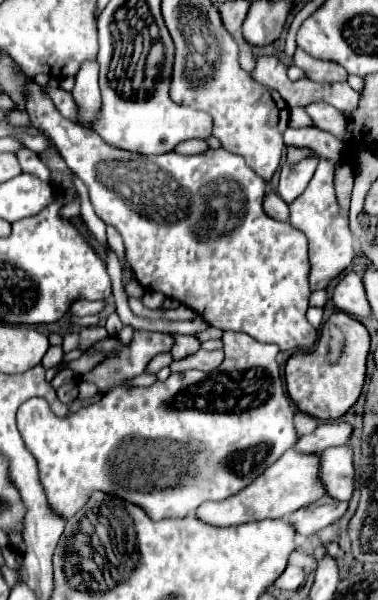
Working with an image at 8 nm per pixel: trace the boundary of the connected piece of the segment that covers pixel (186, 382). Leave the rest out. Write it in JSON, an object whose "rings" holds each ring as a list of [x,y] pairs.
{"rings":[[[226,331],[222,341],[226,359],[210,373],[184,371],[172,373],[166,381],[156,381],[150,387],[112,389],[100,401],[78,409],[66,419],[58,419],[42,397],[28,399],[18,409],[18,430],[38,461],[40,481],[58,515],[70,519],[88,501],[90,493],[100,489],[140,505],[154,521],[186,517],[208,499],[220,501],[240,493],[284,451],[296,445],[294,403],[282,387],[276,361],[280,349],[234,331]]]}

